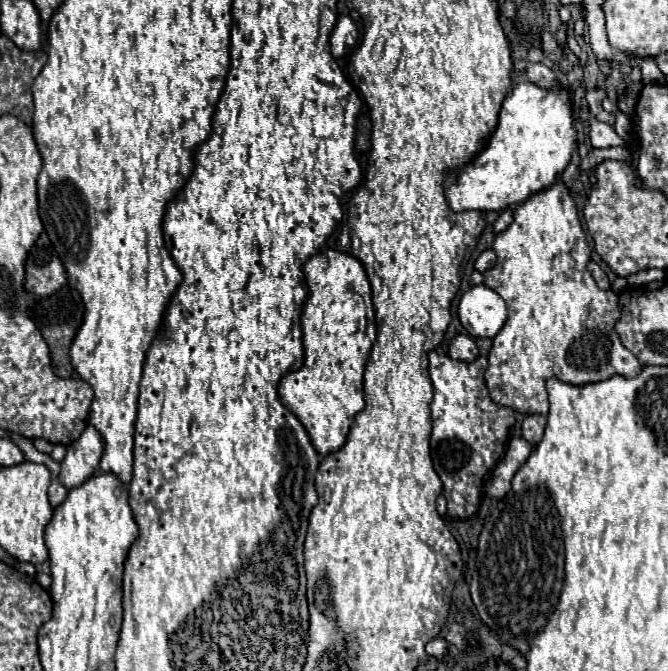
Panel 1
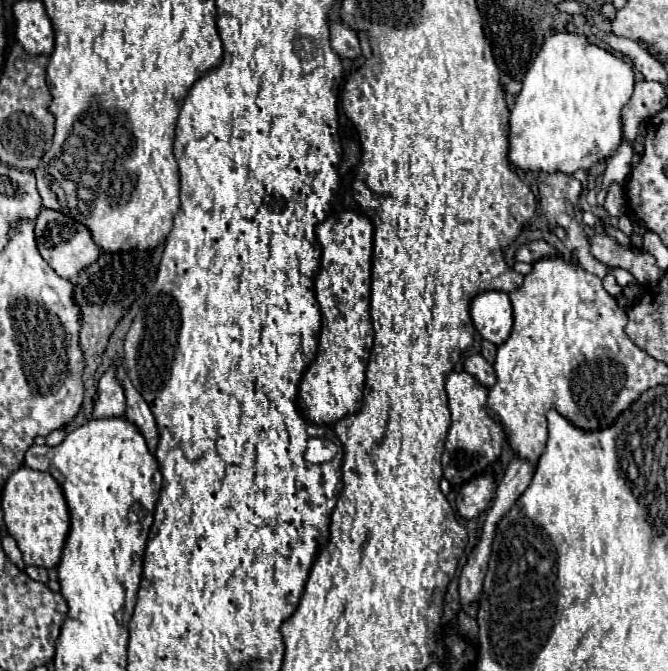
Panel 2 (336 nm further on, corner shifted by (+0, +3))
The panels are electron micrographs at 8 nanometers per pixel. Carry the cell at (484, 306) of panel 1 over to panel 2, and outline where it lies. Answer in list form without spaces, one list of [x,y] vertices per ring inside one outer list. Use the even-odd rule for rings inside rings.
[[[484,291],[472,299],[470,317],[476,331],[490,343],[500,345],[512,331],[512,305],[504,291]]]

